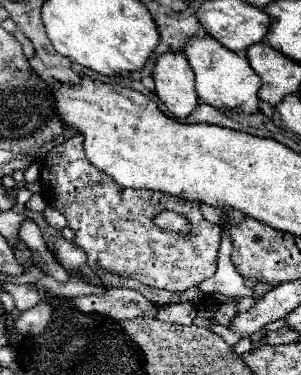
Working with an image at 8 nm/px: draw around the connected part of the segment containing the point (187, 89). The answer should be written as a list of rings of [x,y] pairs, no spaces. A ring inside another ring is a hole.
[[[169,52],[157,60],[153,70],[155,94],[175,118],[185,118],[197,108],[195,74],[183,52]]]

